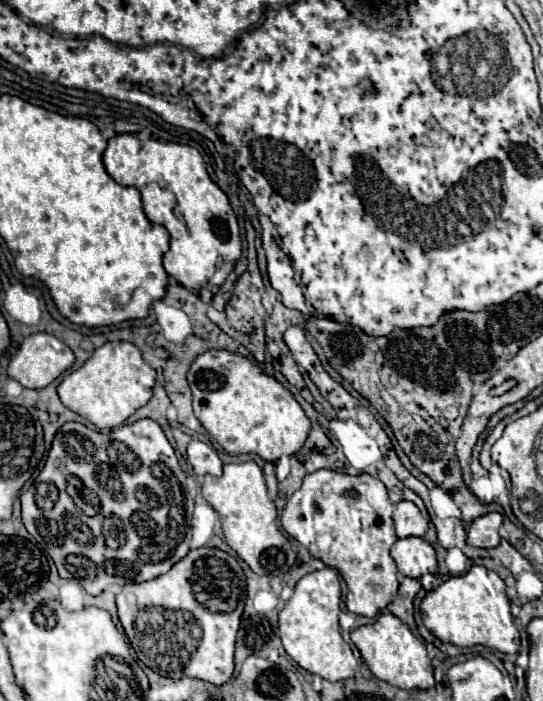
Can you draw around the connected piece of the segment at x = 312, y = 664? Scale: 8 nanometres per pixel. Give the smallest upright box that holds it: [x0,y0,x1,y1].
[278,567,357,681]

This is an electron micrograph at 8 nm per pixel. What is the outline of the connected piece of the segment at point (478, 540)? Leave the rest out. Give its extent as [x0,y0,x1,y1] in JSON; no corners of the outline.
[467,513,503,549]

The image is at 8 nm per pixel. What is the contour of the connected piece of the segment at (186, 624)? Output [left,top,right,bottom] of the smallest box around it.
[117,549,245,685]

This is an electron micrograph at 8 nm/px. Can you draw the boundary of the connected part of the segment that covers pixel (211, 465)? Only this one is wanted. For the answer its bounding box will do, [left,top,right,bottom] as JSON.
[187,439,221,475]

